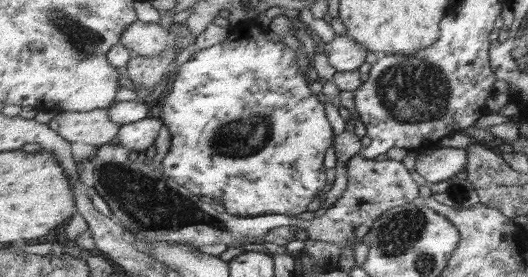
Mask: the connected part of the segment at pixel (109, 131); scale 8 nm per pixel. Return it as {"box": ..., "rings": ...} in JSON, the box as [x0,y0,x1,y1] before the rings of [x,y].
{"box":[48,109,121,148],"rings":[[[109,109],[56,112],[48,124],[72,144],[83,142],[98,148],[118,137],[121,127],[109,117]]]}

